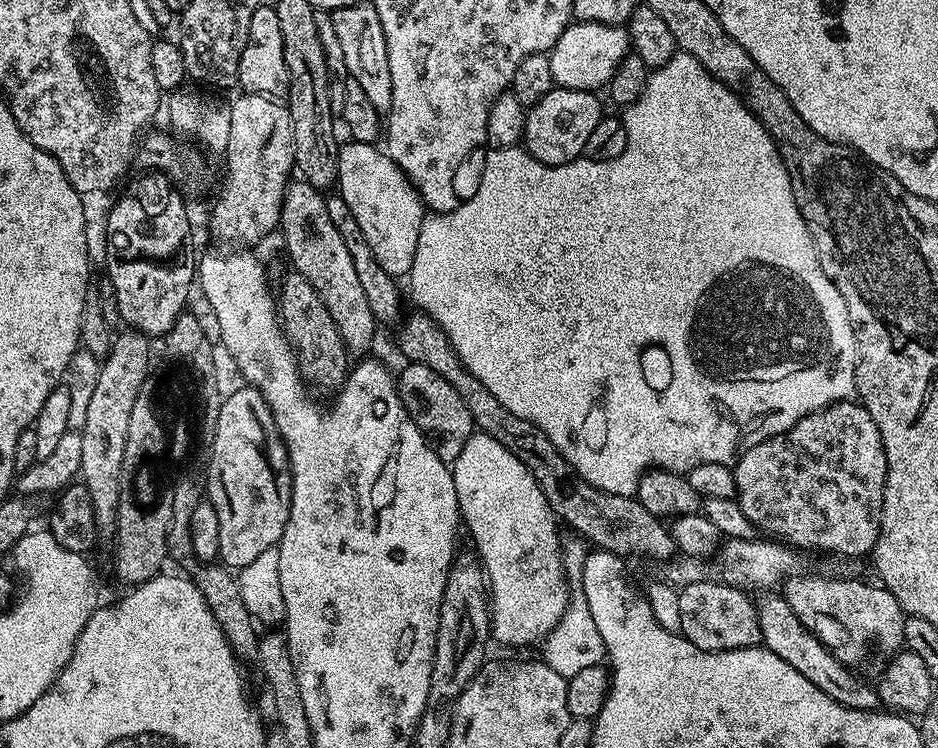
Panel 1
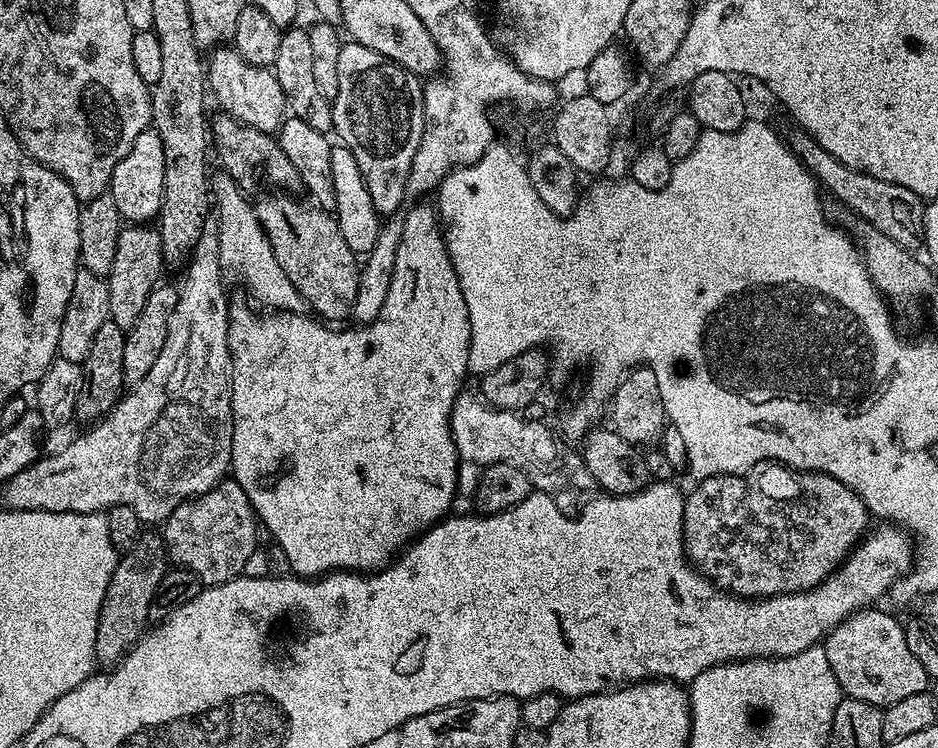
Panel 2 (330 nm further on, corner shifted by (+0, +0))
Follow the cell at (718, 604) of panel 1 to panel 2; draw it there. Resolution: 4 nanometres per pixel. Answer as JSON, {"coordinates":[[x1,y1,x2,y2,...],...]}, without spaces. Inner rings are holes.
{"coordinates":[[765,462,755,464,749,472,742,476,706,476,699,481,700,484,691,493,687,493,684,501,684,552,688,556,688,562,717,588,731,592,734,596,745,598,763,598,765,596,781,596,791,592,805,592,811,588,817,588,825,578,831,576,837,568,843,564,852,549,864,539,869,531,870,513,862,498,850,486,838,482,838,478,827,476,821,472,797,472,786,464]]}

